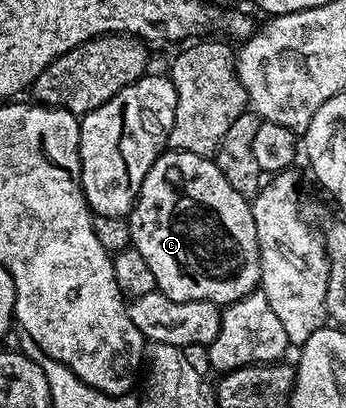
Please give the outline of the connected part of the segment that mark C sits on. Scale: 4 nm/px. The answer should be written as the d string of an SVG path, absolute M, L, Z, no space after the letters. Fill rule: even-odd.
M172 149L160 154L158 160L153 164L153 168L149 168L149 172L141 184L139 197L135 200L135 206L131 210L129 221L131 224L131 246L137 252L141 252L141 256L145 256L145 264L149 264L149 269L153 271L158 293L165 295L166 298L186 303L207 304L205 302L219 302L218 304L226 304L241 300L260 285L259 241L257 240L257 224L253 224L251 202L244 198L242 194L238 194L233 188L233 184L229 184L229 180L225 180L225 172L221 172L218 164L206 154L194 154L193 152Z

